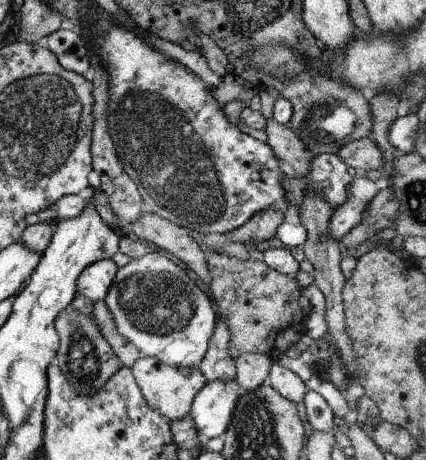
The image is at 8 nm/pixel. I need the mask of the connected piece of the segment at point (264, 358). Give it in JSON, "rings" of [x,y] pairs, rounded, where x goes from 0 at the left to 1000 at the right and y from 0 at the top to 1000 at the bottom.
{"rings":[[[585,767],[549,783],[552,826],[566,850],[592,850],[613,833],[627,830],[627,815],[641,789],[638,772]]]}

